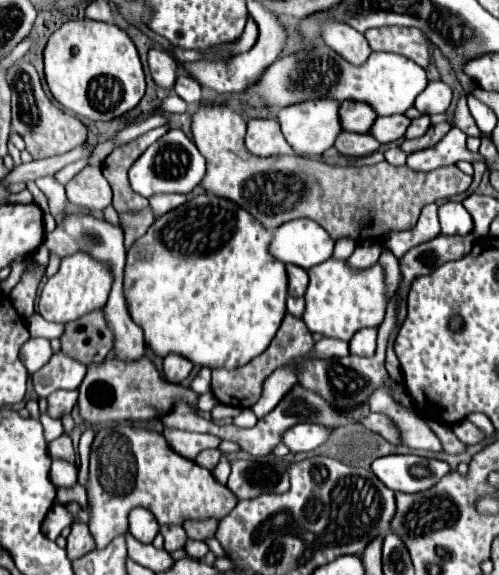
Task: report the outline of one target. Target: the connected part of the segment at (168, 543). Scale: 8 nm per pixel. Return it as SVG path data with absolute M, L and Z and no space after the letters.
M164 526L164 528L160 528L160 534L164 536L164 550L174 552L174 550L186 548L188 536L182 526Z

